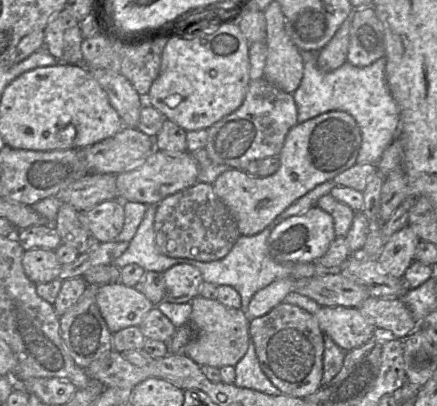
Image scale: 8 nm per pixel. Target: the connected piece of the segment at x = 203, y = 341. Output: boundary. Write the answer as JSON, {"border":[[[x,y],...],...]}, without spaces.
{"border":[[[195,297],[191,302],[192,314],[190,323],[196,335],[194,340],[186,347],[185,355],[201,366],[235,366],[246,354],[249,342],[250,320],[239,308],[227,307],[216,299]]]}

